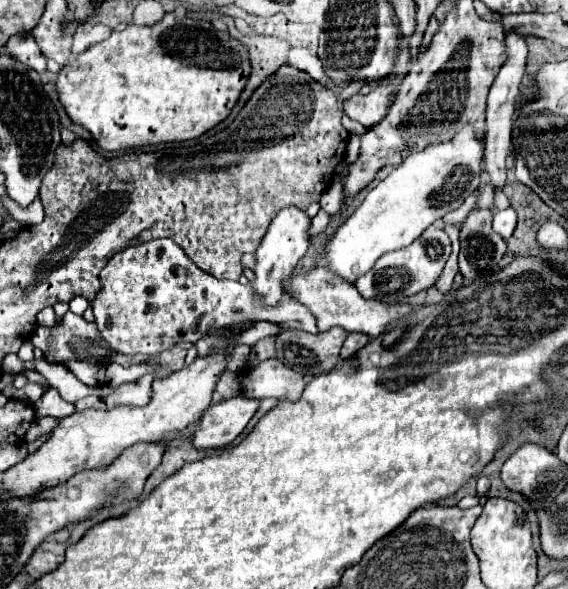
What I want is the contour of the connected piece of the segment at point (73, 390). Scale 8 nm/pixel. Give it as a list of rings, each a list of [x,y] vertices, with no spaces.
[[[36,359],[34,361],[34,369],[46,377],[48,385],[50,387],[56,387],[60,391],[60,395],[70,401],[70,403],[76,403],[78,399],[86,397],[86,395],[98,395],[100,399],[106,399],[112,389],[108,385],[102,385],[102,387],[86,387],[84,383],[80,383],[72,371],[66,367],[66,365],[52,365],[44,359]]]

